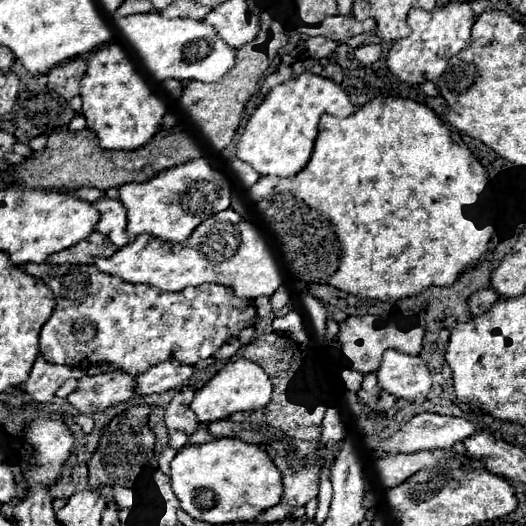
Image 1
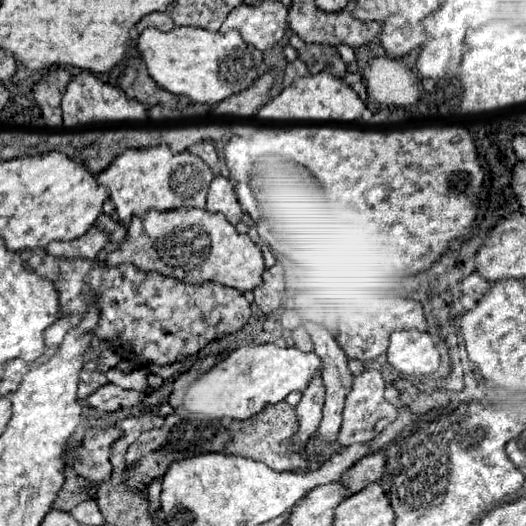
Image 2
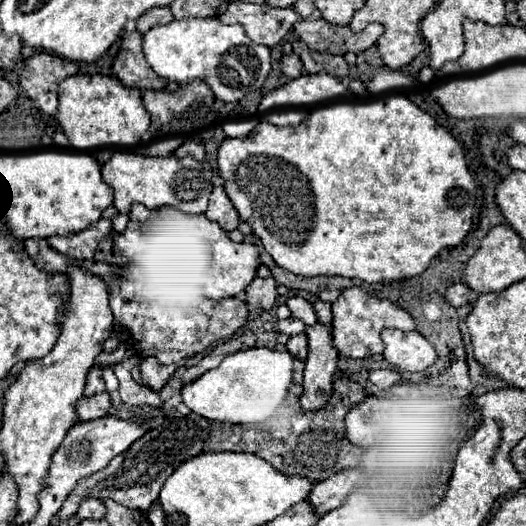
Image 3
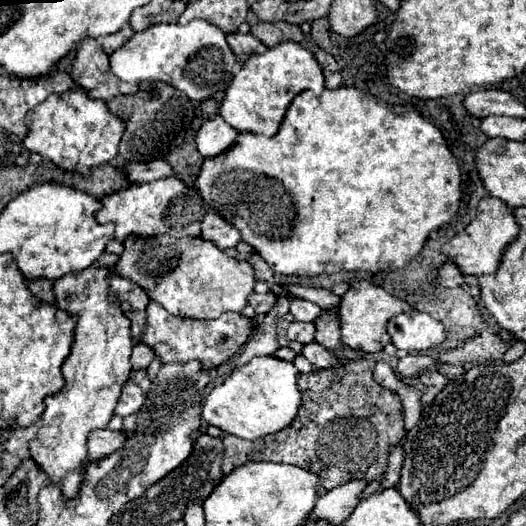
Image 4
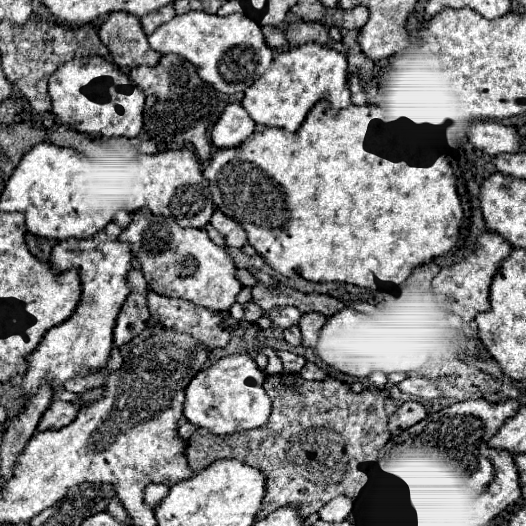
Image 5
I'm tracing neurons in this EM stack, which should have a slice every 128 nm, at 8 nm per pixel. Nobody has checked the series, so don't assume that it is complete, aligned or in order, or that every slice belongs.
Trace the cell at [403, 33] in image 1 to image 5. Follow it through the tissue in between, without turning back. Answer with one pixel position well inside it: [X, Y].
[391, 0]

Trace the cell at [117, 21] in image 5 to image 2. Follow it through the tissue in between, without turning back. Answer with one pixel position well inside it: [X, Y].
[136, 83]

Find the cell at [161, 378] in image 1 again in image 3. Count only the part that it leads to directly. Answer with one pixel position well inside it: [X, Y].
[96, 407]

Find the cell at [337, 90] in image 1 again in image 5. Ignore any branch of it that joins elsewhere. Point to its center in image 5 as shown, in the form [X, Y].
[282, 98]

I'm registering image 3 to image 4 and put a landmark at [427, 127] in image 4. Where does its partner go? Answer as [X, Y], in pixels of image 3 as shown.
[445, 142]

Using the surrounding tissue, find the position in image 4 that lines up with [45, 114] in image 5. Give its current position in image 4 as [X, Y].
[24, 151]

